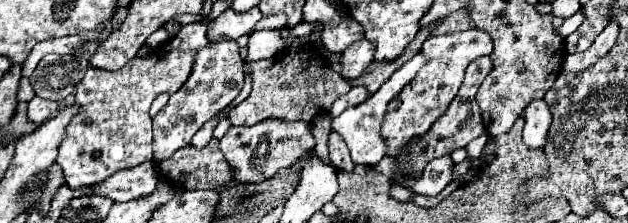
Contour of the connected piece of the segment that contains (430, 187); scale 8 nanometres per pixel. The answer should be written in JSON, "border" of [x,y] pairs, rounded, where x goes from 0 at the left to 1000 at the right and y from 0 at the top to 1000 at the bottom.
{"border":[[[717,700],[691,709],[678,735],[675,789],[669,807],[659,807],[650,825],[653,852],[678,879],[694,879],[701,870],[723,798],[723,726]]]}

